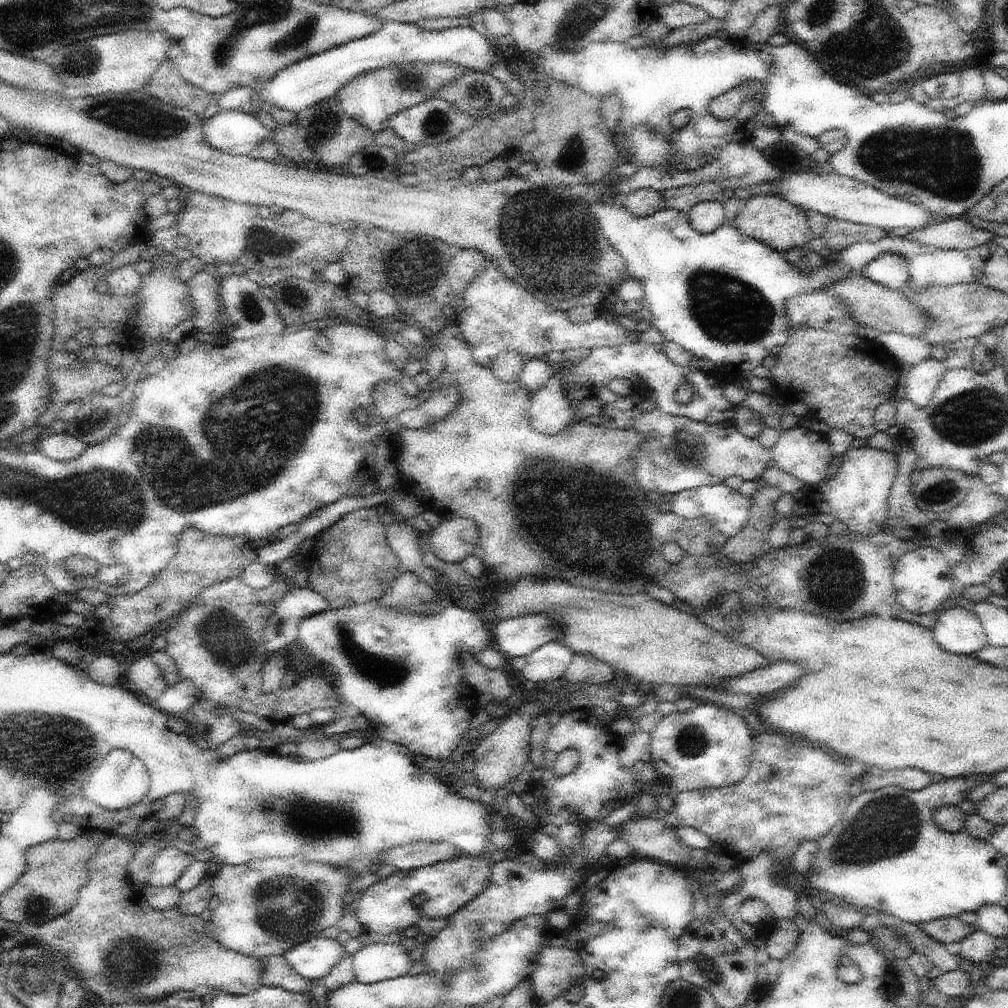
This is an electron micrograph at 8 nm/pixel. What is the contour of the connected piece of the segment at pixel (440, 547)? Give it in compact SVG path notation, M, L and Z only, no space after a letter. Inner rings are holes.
M450 518L434 530L430 544L440 560L448 564L461 563L474 552L478 536L478 525L474 520Z

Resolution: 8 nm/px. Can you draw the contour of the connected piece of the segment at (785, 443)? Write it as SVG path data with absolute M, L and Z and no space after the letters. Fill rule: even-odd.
M796 425L792 428L782 428L779 441L771 450L772 463L778 468L794 474L807 487L822 482L827 475L831 460L835 457L828 435L818 434L813 430Z

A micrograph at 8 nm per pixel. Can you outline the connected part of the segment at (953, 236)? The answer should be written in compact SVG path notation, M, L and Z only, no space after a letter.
M950 218L940 224L914 229L910 238L935 249L969 249L991 242L995 236L985 229L971 226L962 218Z

